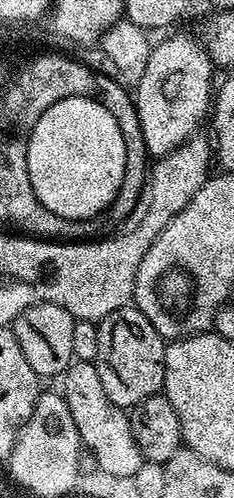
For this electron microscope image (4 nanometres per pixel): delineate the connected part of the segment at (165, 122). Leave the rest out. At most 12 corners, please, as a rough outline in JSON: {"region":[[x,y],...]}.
{"region":[[178,32],[132,96],[151,157],[201,129],[215,65]]}

